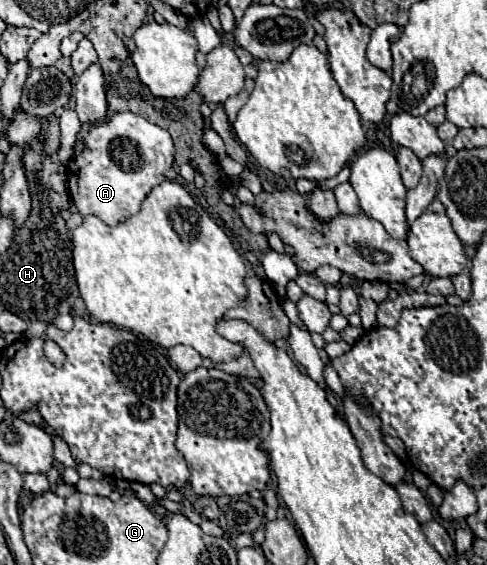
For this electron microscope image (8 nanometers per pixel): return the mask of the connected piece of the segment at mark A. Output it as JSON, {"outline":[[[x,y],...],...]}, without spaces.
{"outline":[[[131,111],[115,113],[111,119],[101,121],[89,129],[83,141],[83,151],[73,159],[73,177],[69,177],[71,201],[83,217],[95,215],[105,225],[117,225],[119,221],[125,221],[127,217],[135,215],[147,193],[165,179],[165,171],[173,165],[173,153],[173,141],[165,129],[149,123],[147,119]]]}

